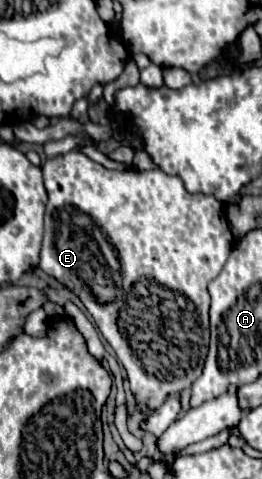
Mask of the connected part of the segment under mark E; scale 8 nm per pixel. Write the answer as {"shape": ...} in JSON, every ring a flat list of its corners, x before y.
{"shape":[[76,149,70,153,64,153,64,155,56,155,52,159,46,159,46,163,42,165,42,173,44,173,44,187,48,191,48,205,46,205,46,215,44,215,44,243,42,243,42,253,40,253,42,255,40,269,46,275,60,281,62,285,66,285,68,289,72,289,78,295,78,299,84,303,84,307,94,317,94,323,98,325,100,333,106,337,106,341,116,351,118,361,124,365,124,369,128,373,130,387,136,395,136,401,142,405,142,411,148,413,148,411,156,409,168,395,180,393,182,389,190,387,196,381,196,377,202,373,204,359,208,355,208,339,210,339,210,331,208,331,210,295,208,295,206,285,208,285,208,281,212,281,220,273,220,269,224,267,224,263,234,247,234,237,232,237,232,231,230,231,228,219,226,219,226,205,222,201,214,199,212,195,188,193,184,189,184,183,180,181,180,177,166,175,160,169,136,171,134,167,130,167,124,171,110,171,110,169,102,167,100,163,94,163,92,159,88,159,86,155,82,155]]}

